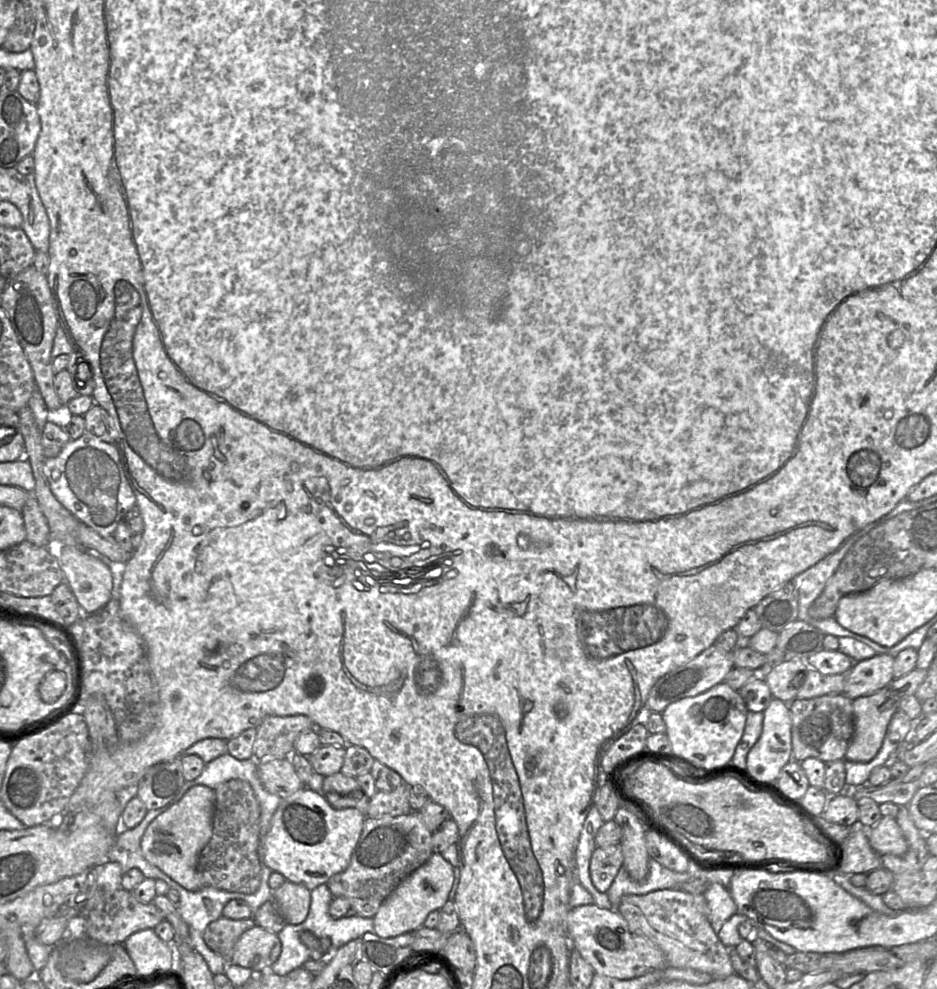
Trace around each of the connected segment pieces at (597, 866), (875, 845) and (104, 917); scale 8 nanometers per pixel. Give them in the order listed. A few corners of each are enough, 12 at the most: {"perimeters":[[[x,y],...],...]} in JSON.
{"perimeters":[[[620,844],[596,847],[591,880],[607,893],[623,865]],[[892,816],[868,830],[880,856],[903,855],[907,840]],[[119,889],[86,918],[84,937],[123,944],[165,920],[153,903]]]}

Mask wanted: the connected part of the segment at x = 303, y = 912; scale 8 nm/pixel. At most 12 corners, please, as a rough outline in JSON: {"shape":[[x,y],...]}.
{"shape":[[286,880],[272,899],[288,924],[302,923],[311,891]]}

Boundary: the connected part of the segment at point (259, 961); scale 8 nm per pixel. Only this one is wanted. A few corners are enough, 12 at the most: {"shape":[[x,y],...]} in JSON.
{"shape":[[258,925],[234,946],[231,964],[261,972],[281,953],[277,934]]}

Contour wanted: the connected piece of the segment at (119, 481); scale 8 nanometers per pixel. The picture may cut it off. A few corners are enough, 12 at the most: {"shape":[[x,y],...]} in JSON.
{"shape":[[89,432],[43,471],[102,536],[137,505],[118,448]]}

